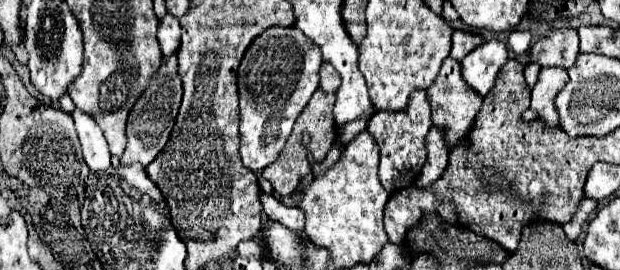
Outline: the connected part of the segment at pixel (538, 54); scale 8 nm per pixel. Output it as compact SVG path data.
M563 27L555 29L547 37L539 39L531 49L531 61L541 67L563 67L569 69L579 53L577 29Z

